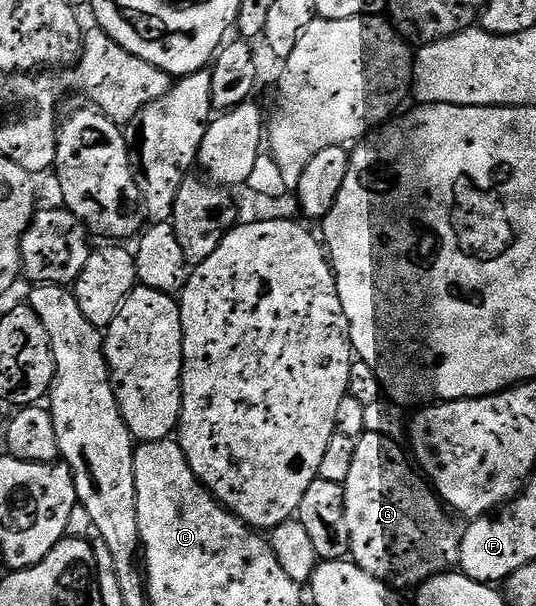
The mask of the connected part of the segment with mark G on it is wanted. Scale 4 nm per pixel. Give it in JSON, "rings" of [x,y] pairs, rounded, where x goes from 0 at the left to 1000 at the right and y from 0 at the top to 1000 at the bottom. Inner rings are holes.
{"rings":[[[679,713],[666,723],[662,759],[642,797],[647,876],[655,876],[651,909],[664,932],[711,959],[757,959],[776,967],[787,959],[799,959],[802,952],[843,941],[858,927],[860,889],[856,873],[838,861],[840,848],[823,822],[774,772],[757,743],[748,743],[741,733],[735,723],[716,721],[713,715]]]}

